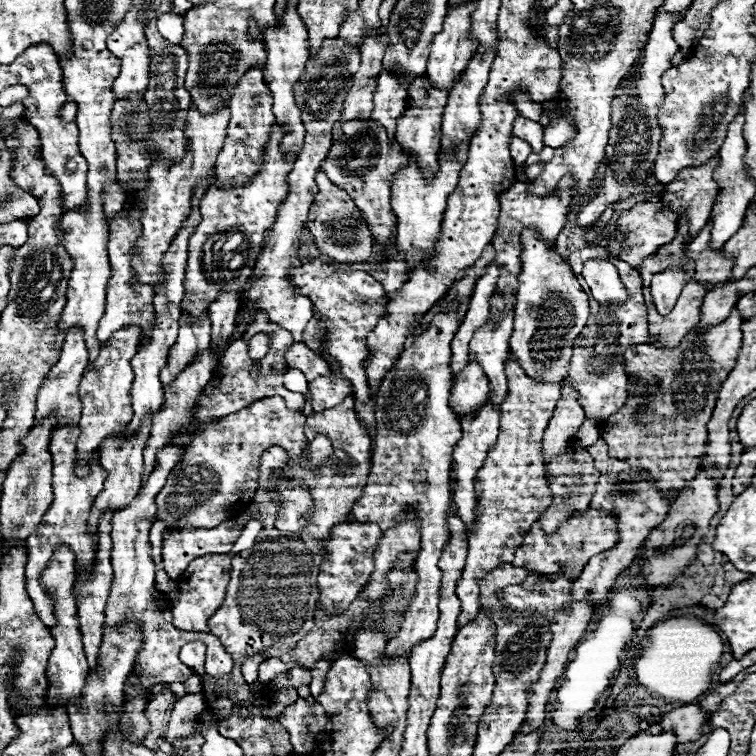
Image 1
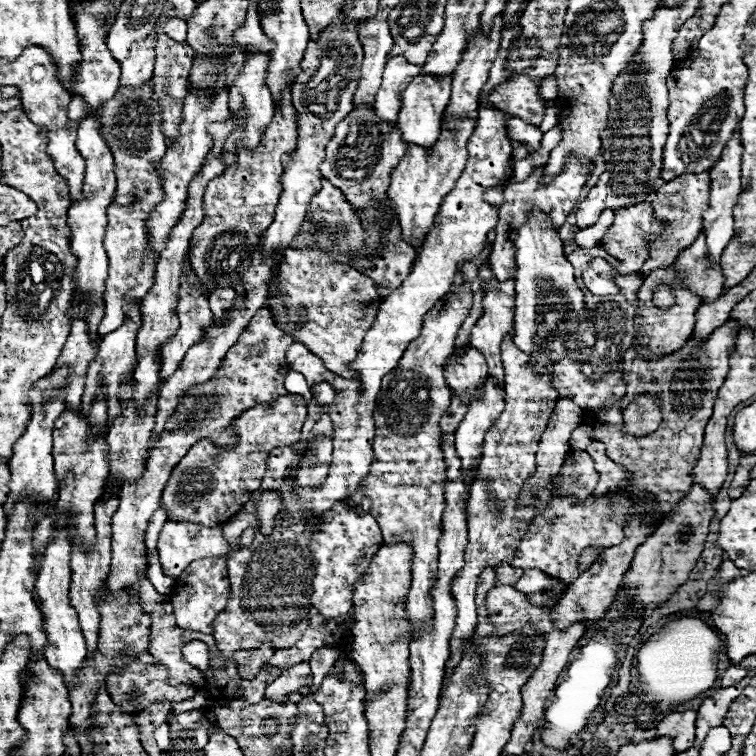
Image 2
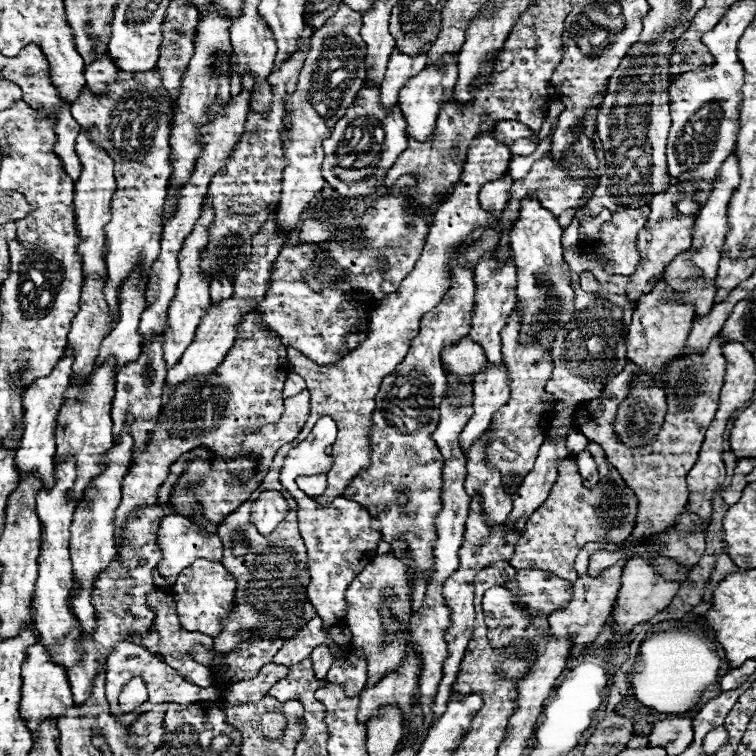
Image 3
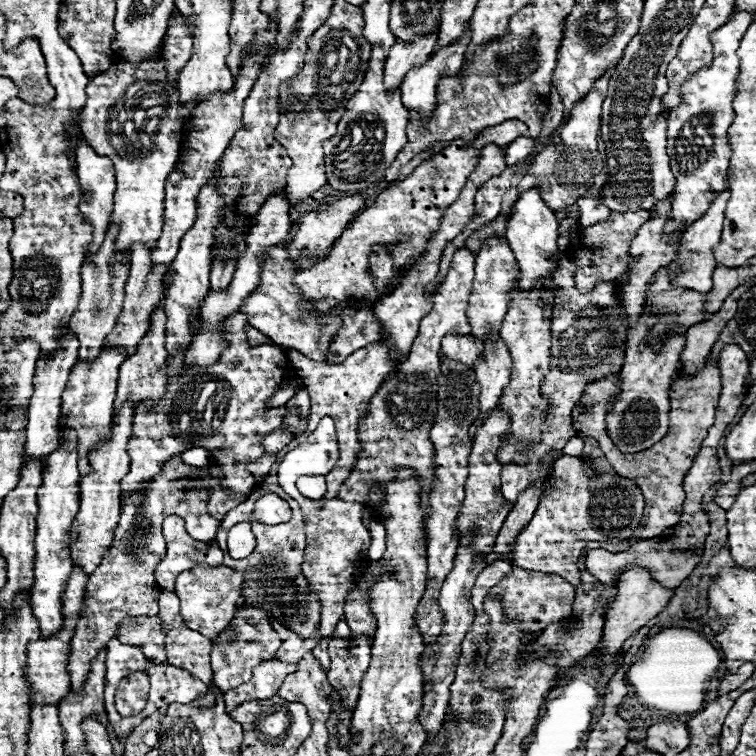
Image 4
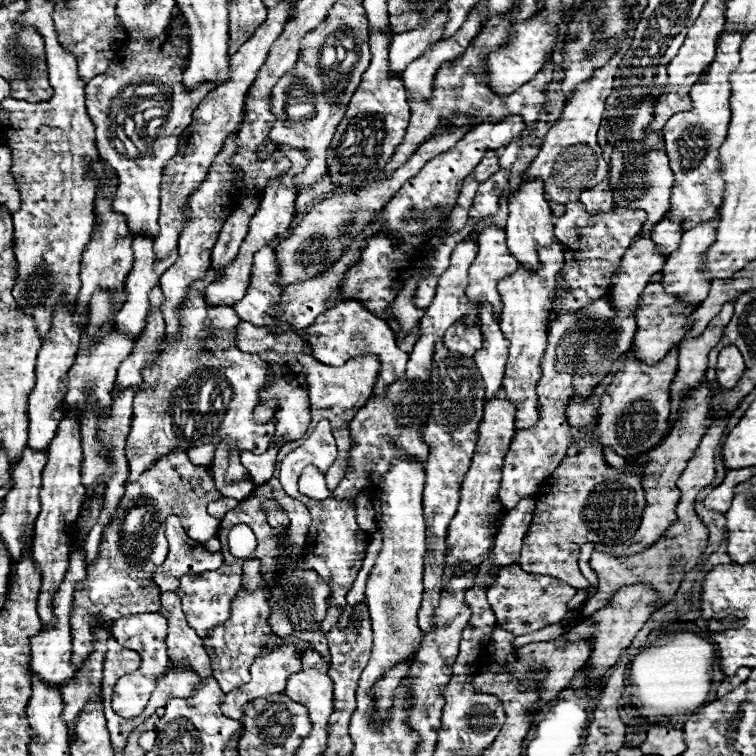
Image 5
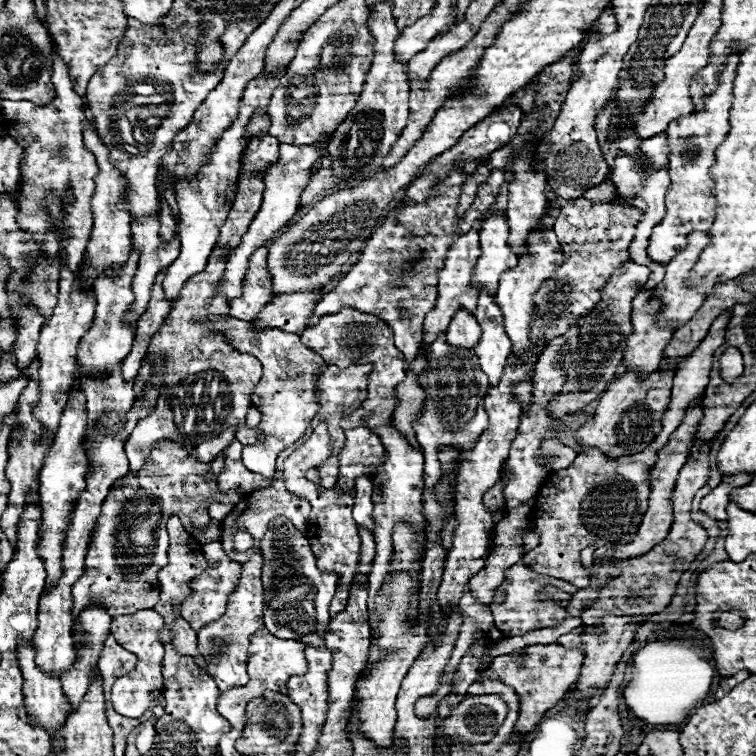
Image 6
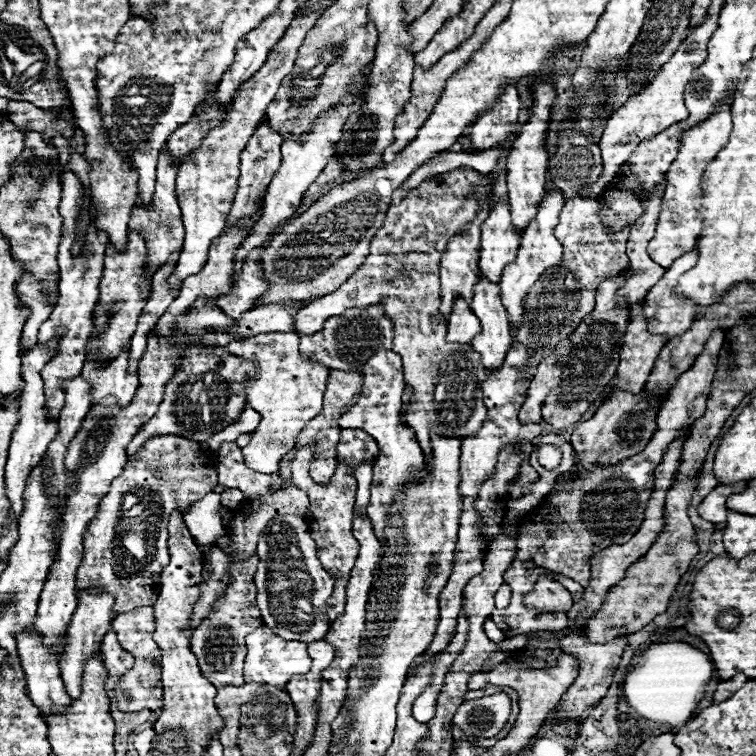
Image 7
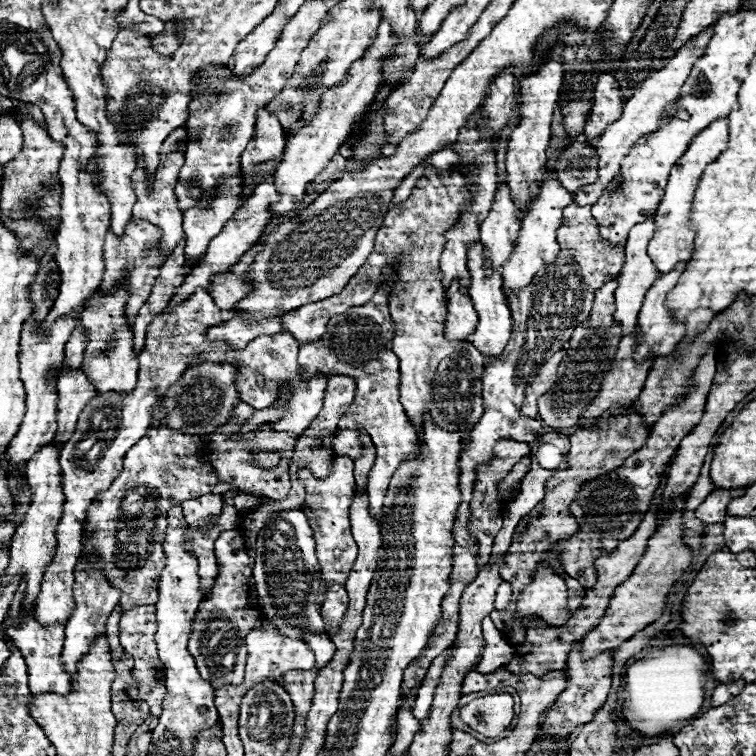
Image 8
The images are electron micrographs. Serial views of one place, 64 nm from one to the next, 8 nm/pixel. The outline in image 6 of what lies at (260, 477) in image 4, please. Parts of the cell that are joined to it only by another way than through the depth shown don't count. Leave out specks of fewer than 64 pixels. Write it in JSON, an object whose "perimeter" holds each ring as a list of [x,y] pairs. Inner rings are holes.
{"perimeter":[[[208,316],[208,320],[214,326],[216,332],[222,332],[222,336],[232,344],[234,350],[256,356],[262,366],[264,374],[260,384],[252,390],[252,404],[262,412],[262,422],[258,424],[260,436],[266,436],[262,442],[256,442],[252,446],[244,446],[242,450],[242,462],[248,470],[262,474],[262,476],[274,476],[276,472],[276,458],[282,450],[292,446],[308,428],[312,418],[316,416],[318,396],[316,396],[316,372],[320,368],[326,368],[324,360],[316,356],[310,348],[300,344],[298,336],[292,336],[292,332],[280,332],[280,330],[250,330],[244,320],[236,320],[230,316]]]}

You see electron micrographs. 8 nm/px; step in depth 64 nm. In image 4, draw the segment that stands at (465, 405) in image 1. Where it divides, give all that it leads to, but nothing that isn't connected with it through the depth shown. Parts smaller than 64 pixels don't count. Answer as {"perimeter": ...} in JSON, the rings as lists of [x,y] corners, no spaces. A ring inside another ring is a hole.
{"perimeter":[[[450,332],[442,340],[442,352],[448,358],[458,360],[458,362],[462,362],[466,366],[472,366],[478,360],[478,356],[482,354],[482,350],[484,350],[482,340],[476,340],[472,334],[456,336],[456,332]]]}

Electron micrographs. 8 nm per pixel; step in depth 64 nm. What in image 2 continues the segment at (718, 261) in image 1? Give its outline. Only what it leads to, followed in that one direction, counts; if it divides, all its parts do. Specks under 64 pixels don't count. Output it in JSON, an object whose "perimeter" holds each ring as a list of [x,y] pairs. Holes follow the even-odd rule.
{"perimeter":[[[700,234],[694,244],[690,244],[678,254],[674,272],[680,280],[678,284],[684,288],[692,288],[692,292],[696,292],[702,298],[702,302],[716,300],[716,296],[720,296],[722,292],[724,276],[722,276],[720,264],[716,264],[714,268],[708,268],[704,234]]]}

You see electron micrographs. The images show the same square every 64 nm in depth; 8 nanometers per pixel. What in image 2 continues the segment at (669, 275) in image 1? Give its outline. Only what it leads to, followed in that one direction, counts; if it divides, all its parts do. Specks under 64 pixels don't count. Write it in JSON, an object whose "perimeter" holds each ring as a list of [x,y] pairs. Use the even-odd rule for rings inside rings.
{"perimeter":[[[658,288],[654,292],[654,304],[658,308],[670,308],[674,304],[674,290],[672,288]]]}

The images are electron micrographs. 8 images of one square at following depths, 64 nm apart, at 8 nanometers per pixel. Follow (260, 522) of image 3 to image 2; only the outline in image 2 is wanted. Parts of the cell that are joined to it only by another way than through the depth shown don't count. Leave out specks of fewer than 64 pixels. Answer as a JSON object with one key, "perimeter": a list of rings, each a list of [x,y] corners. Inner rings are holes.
{"perimeter":[[[266,490],[262,492],[260,500],[256,502],[256,520],[262,532],[270,532],[270,528],[274,528],[274,522],[278,520],[280,512],[282,512],[282,496],[276,490]]]}

